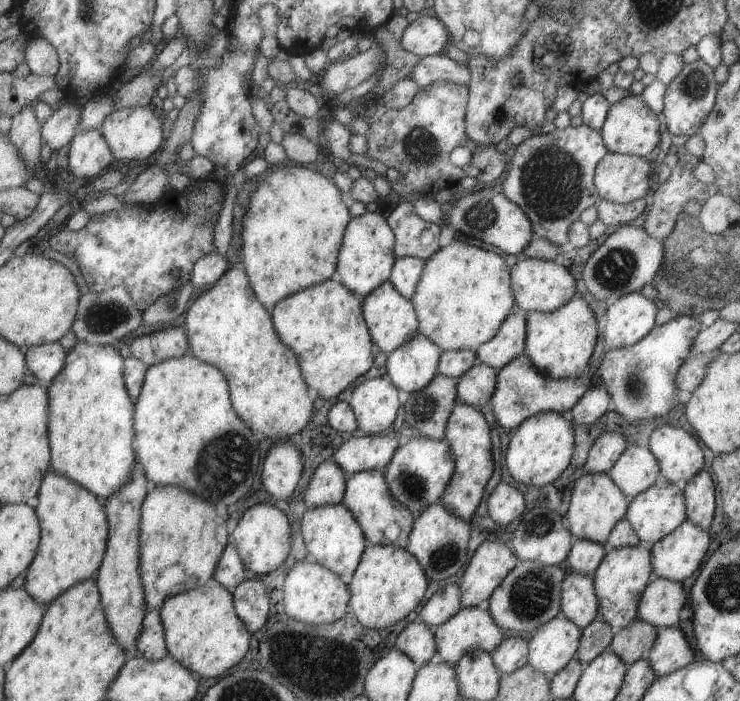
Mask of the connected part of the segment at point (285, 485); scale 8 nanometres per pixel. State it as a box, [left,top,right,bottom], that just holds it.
[261,440,302,500]

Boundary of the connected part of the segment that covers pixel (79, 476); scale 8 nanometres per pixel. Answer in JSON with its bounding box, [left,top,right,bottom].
[46,343,134,501]

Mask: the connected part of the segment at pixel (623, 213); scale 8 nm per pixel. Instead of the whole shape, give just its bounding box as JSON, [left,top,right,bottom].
[594,198,644,227]

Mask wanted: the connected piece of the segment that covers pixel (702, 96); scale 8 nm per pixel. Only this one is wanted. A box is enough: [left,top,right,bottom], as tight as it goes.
[662,59,718,136]

